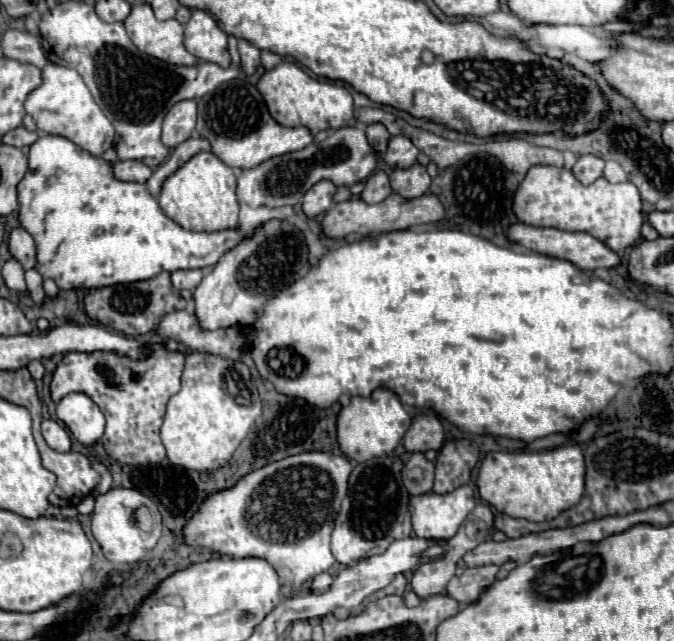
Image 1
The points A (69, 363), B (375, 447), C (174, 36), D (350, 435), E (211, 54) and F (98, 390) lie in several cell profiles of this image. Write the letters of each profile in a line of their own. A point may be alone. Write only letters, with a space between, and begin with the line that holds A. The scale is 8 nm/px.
A F
B D
C
E

